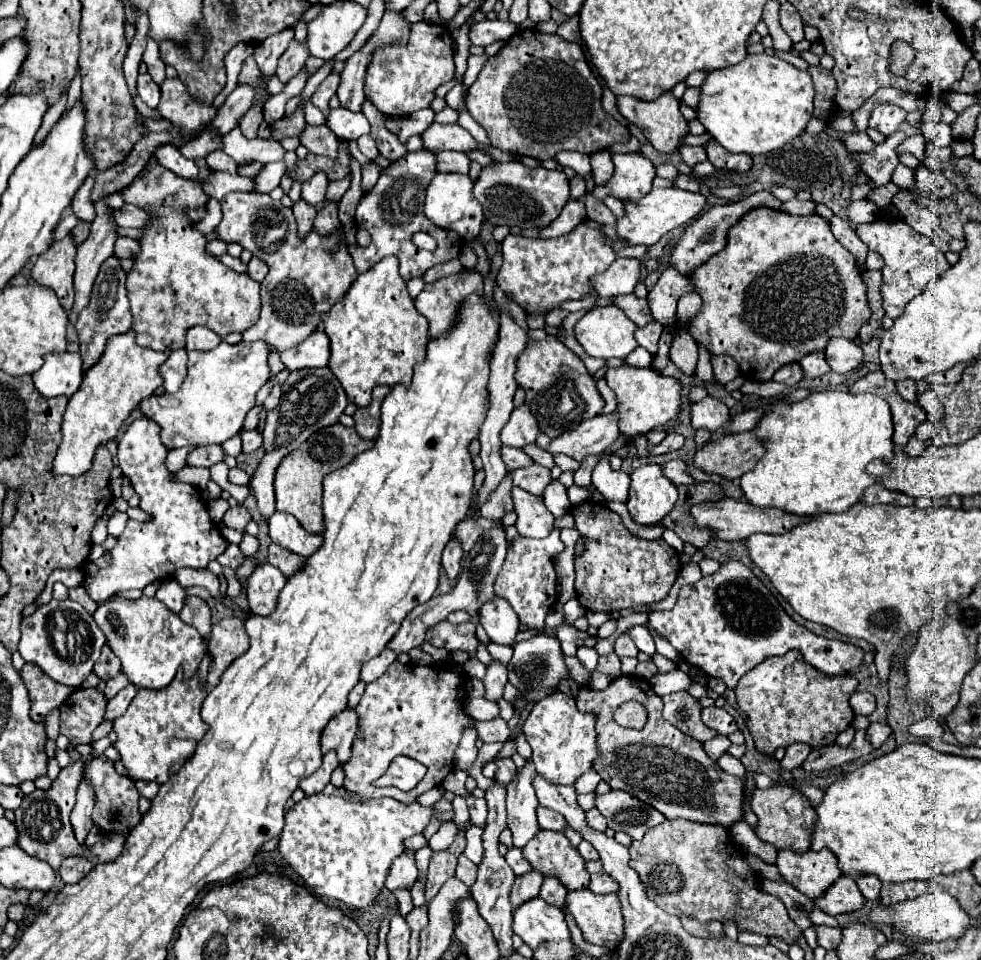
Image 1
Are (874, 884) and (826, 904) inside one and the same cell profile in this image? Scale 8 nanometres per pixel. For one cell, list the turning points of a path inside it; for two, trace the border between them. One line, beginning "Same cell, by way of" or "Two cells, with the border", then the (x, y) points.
Two cells, with the border (855, 879), (855, 882), (857, 883), (857, 886), (859, 887), (861, 894), (863, 894), (863, 896), (866, 898), (866, 901)

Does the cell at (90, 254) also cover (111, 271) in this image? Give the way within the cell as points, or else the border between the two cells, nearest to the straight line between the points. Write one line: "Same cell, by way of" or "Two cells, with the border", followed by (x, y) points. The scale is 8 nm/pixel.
Two cells, with the border (74, 325), (83, 308), (89, 303), (93, 284), (97, 279), (97, 274), (103, 262), (106, 262), (107, 258), (113, 255)

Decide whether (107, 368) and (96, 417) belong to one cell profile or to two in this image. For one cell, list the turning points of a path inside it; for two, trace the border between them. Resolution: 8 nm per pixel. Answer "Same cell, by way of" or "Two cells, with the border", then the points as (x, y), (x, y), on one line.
Same cell, by way of (100, 392)

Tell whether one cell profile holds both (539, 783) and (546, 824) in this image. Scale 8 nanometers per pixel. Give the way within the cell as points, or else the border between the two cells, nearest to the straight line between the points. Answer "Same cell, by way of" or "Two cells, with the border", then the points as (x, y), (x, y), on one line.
Two cells, with the border (539, 805), (546, 806), (551, 810), (556, 810), (560, 815), (563, 815), (565, 817), (565, 820), (567, 821), (567, 825)

